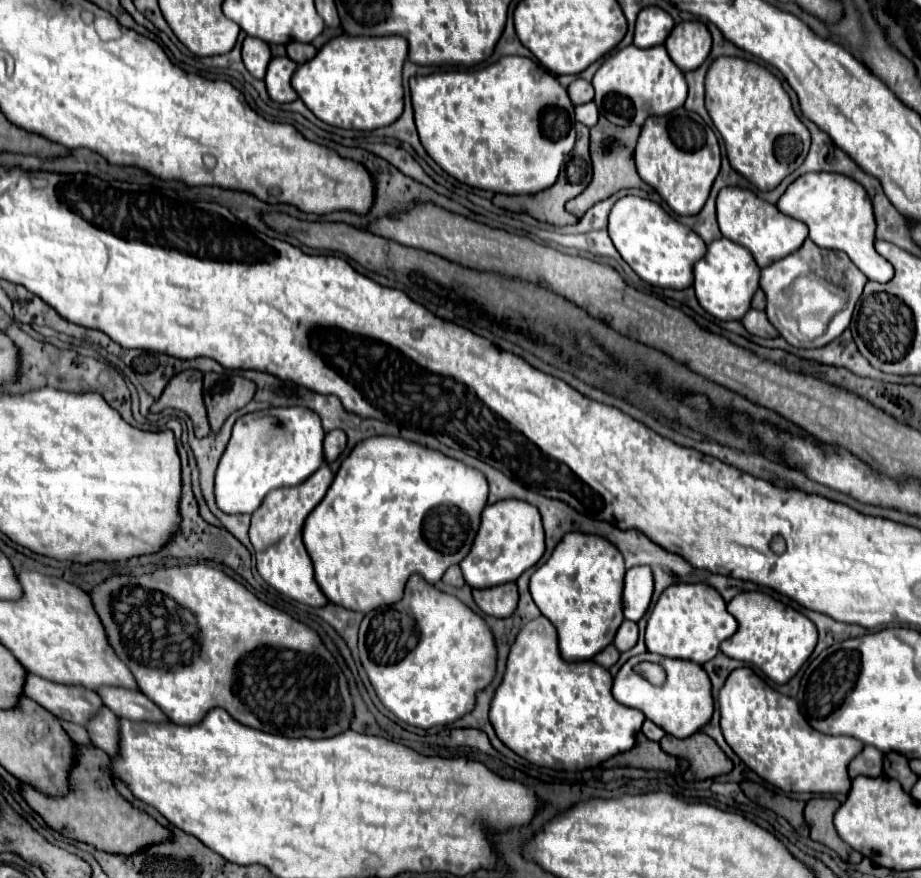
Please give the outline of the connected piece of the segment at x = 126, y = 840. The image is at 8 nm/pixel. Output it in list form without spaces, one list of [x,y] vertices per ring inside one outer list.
[[[76,747],[78,763],[72,769],[70,777],[70,795],[64,799],[46,797],[32,789],[30,785],[22,785],[22,795],[28,801],[28,805],[46,821],[48,827],[62,833],[68,839],[82,841],[92,845],[98,851],[104,853],[116,853],[116,855],[134,855],[142,849],[172,839],[170,829],[162,827],[154,817],[150,817],[146,811],[130,805],[114,787],[112,775],[106,771],[106,765],[110,763],[110,757],[98,749],[98,747]]]

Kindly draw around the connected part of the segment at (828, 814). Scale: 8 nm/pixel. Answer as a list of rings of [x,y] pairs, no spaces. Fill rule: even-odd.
[[[814,797],[806,803],[806,823],[810,825],[810,837],[818,843],[824,843],[826,847],[834,849],[842,859],[850,857],[850,845],[846,845],[840,835],[834,829],[832,817],[836,813],[836,809],[840,807],[840,803],[832,797]]]

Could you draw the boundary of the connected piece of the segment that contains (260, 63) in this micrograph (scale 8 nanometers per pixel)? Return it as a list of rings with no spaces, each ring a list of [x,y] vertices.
[[[246,37],[242,45],[242,59],[246,69],[252,73],[256,79],[264,79],[266,67],[270,63],[270,47],[266,41],[256,39],[256,37]]]

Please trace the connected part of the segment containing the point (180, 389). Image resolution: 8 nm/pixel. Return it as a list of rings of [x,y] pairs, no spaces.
[[[188,369],[174,375],[168,381],[160,399],[150,407],[150,411],[160,413],[166,407],[188,413],[188,417],[194,423],[196,437],[206,437],[210,433],[210,425],[208,425],[206,409],[202,401],[202,373],[198,369]]]

